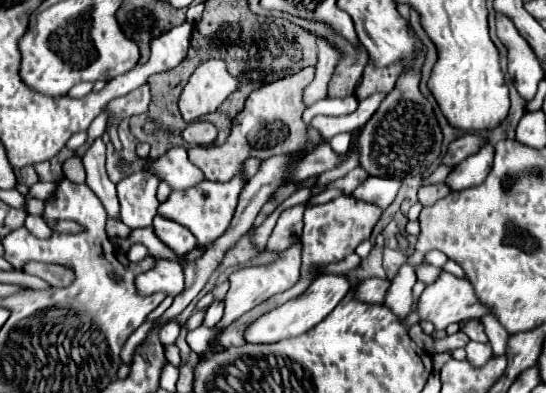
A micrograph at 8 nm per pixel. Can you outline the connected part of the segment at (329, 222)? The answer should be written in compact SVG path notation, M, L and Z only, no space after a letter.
M341 195L341 197L337 197L337 199L333 199L333 201L325 203L325 205L307 207L307 209L305 209L305 219L303 219L303 221L305 221L305 227L303 227L303 233L301 233L303 265L301 265L301 277L299 277L299 281L297 281L291 289L287 289L287 291L283 291L283 293L279 293L279 295L263 301L261 305L257 305L255 309L251 309L249 313L245 313L241 319L237 319L235 323L231 323L231 327L223 329L223 331L219 333L219 343L221 343L223 347L247 343L247 341L243 339L243 331L251 325L251 321L255 321L255 319L259 319L263 313L267 313L267 311L283 305L285 301L301 295L301 293L305 291L305 287L317 277L317 273L319 273L321 267L331 265L331 263L337 263L337 261L345 259L347 255L351 255L361 241L369 239L369 235L371 235L371 231L373 231L373 227L375 227L375 223L377 223L377 219L379 219L379 215L381 215L381 209L379 209L377 205L365 203L365 201L357 201L357 199L349 197L349 195Z

